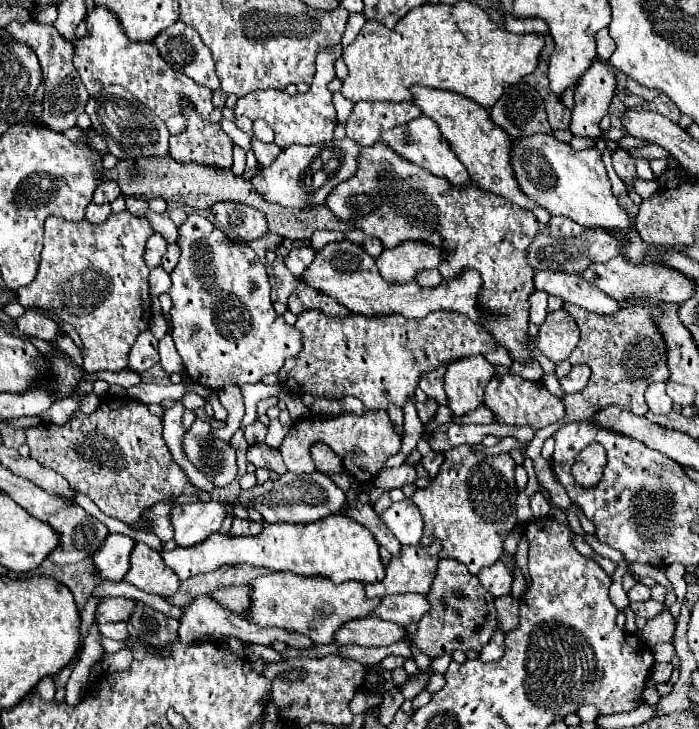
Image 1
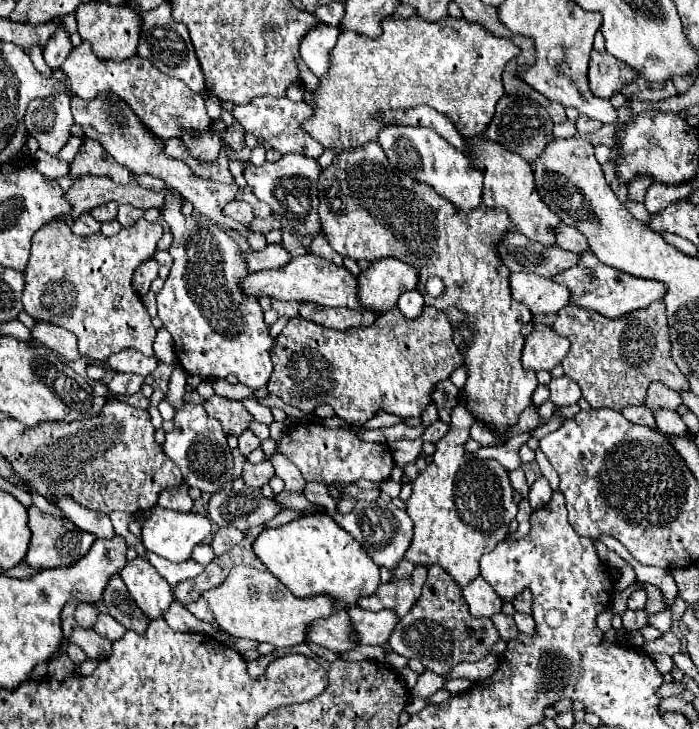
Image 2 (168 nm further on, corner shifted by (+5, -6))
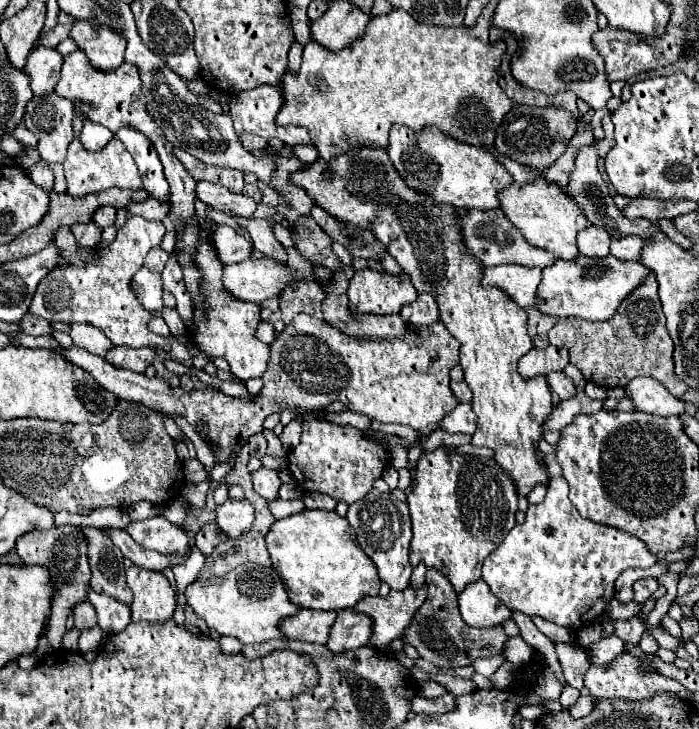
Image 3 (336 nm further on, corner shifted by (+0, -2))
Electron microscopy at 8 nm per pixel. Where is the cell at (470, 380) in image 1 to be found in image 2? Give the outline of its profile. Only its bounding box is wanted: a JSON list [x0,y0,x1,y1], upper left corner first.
[405,396,517,588]

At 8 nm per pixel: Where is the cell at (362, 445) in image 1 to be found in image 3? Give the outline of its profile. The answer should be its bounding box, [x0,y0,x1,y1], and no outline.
[288,420,388,504]

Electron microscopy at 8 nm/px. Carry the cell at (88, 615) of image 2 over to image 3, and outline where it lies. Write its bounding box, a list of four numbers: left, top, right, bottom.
[74,600,96,630]

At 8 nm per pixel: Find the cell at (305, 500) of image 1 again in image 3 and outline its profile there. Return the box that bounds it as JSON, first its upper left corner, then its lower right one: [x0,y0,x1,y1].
[216,500,254,538]

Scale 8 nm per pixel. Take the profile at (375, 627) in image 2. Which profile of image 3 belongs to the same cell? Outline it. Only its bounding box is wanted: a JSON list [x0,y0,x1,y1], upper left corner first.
[328,609,372,652]

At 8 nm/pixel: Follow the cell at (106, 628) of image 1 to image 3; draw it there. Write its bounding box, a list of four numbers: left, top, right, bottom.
[88,590,130,634]

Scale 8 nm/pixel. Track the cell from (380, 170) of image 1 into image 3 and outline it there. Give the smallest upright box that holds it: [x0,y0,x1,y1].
[292,146,552,496]

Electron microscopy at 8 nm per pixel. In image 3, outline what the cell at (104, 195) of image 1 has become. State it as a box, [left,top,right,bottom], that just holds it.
[94,206,116,228]

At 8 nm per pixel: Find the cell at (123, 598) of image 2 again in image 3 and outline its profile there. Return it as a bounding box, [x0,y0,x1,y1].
[82,528,132,606]

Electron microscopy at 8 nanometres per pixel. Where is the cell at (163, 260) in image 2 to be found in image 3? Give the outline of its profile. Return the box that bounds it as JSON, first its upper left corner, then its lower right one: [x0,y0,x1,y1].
[144,246,170,272]

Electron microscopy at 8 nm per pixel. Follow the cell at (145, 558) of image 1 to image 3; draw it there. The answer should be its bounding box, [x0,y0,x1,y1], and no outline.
[126,566,176,622]

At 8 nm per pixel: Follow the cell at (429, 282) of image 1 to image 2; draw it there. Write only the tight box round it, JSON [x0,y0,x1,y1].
[397,290,423,318]

